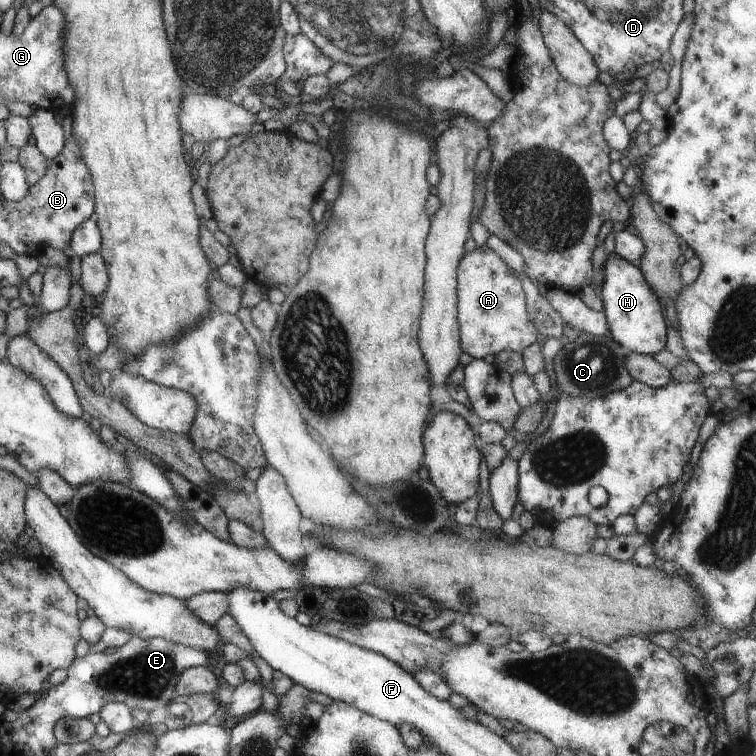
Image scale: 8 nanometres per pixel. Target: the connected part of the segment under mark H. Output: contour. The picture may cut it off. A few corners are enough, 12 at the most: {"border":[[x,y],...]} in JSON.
{"border":[[611,252],[598,293],[628,351],[665,346],[663,305],[640,269]]}

